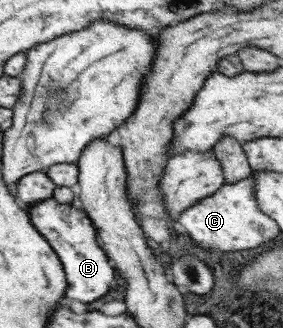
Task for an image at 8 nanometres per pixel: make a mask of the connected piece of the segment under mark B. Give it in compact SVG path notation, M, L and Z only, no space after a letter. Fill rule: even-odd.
M55 197L28 206L27 211L34 228L46 238L62 262L66 275L65 299L90 304L107 295L116 269L105 255L97 228L87 217L86 211L75 208L72 203L61 204Z

